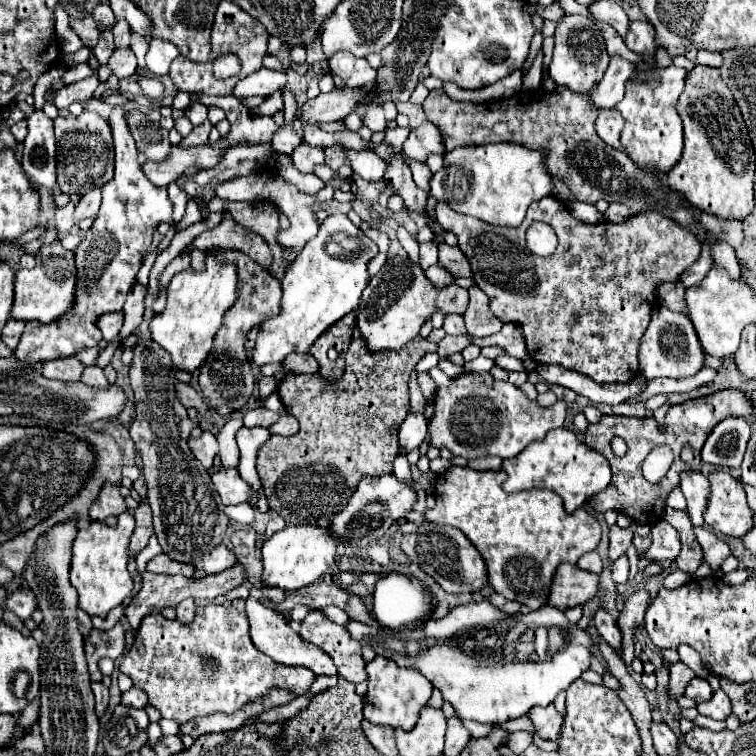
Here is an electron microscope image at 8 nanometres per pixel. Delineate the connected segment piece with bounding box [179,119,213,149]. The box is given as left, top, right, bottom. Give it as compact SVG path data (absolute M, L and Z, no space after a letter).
M207 119L203 125L195 127L187 137L183 137L181 143L179 143L179 147L181 149L189 149L189 147L195 147L195 145L205 145L211 129L213 129L213 123Z

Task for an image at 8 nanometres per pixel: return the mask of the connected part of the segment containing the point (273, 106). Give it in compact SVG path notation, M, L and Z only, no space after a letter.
M275 91L271 97L267 97L263 101L263 105L250 108L253 113L260 113L262 115L273 115L275 111L281 111L281 109L283 109L283 99L281 99L281 93L279 91Z

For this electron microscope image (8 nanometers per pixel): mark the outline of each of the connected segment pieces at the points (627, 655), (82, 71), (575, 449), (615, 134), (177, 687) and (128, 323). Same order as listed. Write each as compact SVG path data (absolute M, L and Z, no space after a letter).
M639 589L639 591L635 591L627 599L625 609L619 615L619 627L621 627L621 633L625 635L625 651L621 651L621 659L625 663L633 661L633 635L635 635L635 627L643 621L645 611L649 607L649 601L651 601L649 591L647 589Z
M81 63L81 65L75 65L75 67L69 67L65 73L63 73L63 77L61 77L61 81L65 83L65 85L71 85L71 83L75 83L75 81L81 81L81 79L85 79L85 77L89 77L93 71L91 71L91 67L87 65L87 63Z
M565 427L549 431L543 441L535 441L525 447L521 455L503 461L503 471L509 475L503 483L503 489L507 493L527 491L535 487L551 489L563 497L567 513L573 513L575 509L583 507L593 497L593 493L603 491L611 479L609 461L601 453L581 443L577 435Z
M609 109L609 111L599 111L595 129L597 129L597 135L605 143L609 143L611 147L619 147L621 149L619 135L621 135L623 125L625 125L625 121L623 121L621 113L617 109Z
M223 605L199 607L195 621L189 625L183 625L177 619L169 621L161 613L149 613L139 625L135 643L123 655L119 671L129 675L133 679L133 685L149 695L149 705L159 709L163 717L175 719L179 723L187 723L189 719L211 715L217 711L235 713L247 701L255 701L257 697L269 693L271 687L283 687L293 691L295 695L303 695L315 681L313 671L305 671L305 667L285 667L269 659L265 653L257 651L257 647L253 647L249 639L249 623L245 619L245 613Z
M135 281L133 289L129 291L129 297L125 301L125 307L123 307L123 311L125 311L125 323L123 323L123 329L117 335L119 341L125 341L141 325L143 311L145 311L145 305L143 305L145 295L147 295L147 285L141 285L139 281Z

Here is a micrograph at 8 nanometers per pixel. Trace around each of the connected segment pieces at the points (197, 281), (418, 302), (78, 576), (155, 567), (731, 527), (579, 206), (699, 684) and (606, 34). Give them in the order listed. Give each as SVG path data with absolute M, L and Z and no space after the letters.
M213 255L207 257L205 271L181 271L167 287L167 305L163 313L155 315L151 321L151 337L171 355L173 365L183 371L197 371L209 351L215 333L221 327L225 309L237 299L237 273L233 265L219 265Z
M387 259L381 271L371 279L369 287L363 291L361 307L357 309L357 329L361 339L367 343L369 351L397 349L409 343L419 335L421 325L435 313L435 309L443 309L443 313L459 313L463 315L469 305L467 289L459 285L445 287L437 291L427 279L421 267L413 265L409 259Z
M129 511L119 515L119 523L109 527L99 521L91 521L89 527L79 529L73 543L73 561L71 561L71 585L79 593L79 607L91 617L107 617L107 613L121 605L123 599L133 589L133 579L127 571L127 547L135 531L135 519Z
M165 553L157 555L155 559L151 559L151 561L147 563L147 571L167 573L167 575L185 575L187 579L199 579L199 577L203 577L203 573L197 571L193 565L173 561L173 559L169 559Z
M729 471L709 475L711 499L705 511L705 523L723 535L741 537L753 527L753 511L747 505L743 485Z
M571 201L569 205L569 213L575 217L575 219L581 219L587 224L598 224L601 223L603 215L595 209L593 203L581 203L581 201Z
M701 677L691 679L691 681L689 681L689 687L685 689L685 697L695 699L697 703L699 703L699 701L709 701L711 695L713 695L713 691L711 691L709 683L707 683L705 679L701 679Z
M599 23L599 27L601 27L603 39L605 39L605 47L607 47L609 55L619 55L619 57L623 57L623 59L627 59L631 63L639 63L641 61L641 57L637 53L633 53L631 49L625 47L623 37L613 27L609 27L607 23Z

